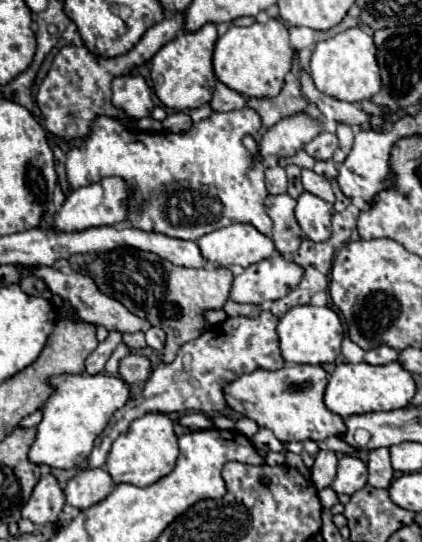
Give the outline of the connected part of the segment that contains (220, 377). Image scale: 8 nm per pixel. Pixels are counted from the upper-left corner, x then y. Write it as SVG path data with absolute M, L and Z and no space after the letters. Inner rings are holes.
M264 310L258 318L226 318L226 322L212 326L210 330L206 330L200 338L186 342L174 362L166 364L162 362L152 376L148 378L142 394L138 398L128 400L110 420L110 424L106 426L106 430L96 438L96 446L90 454L90 468L98 468L104 466L110 446L112 442L128 430L130 422L134 418L144 416L146 412L162 412L162 414L170 414L170 412L204 412L208 416L214 416L218 412L222 412L226 408L224 402L224 394L222 394L222 384L238 378L240 374L252 372L256 368L264 368L264 370L278 370L284 366L284 360L280 356L280 348L278 348L278 336L276 336L276 324L278 318Z

